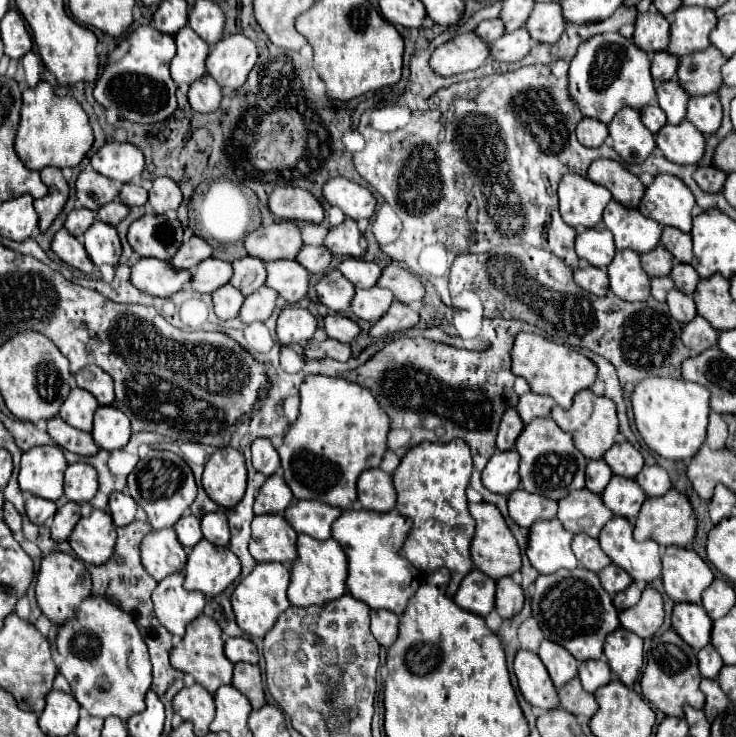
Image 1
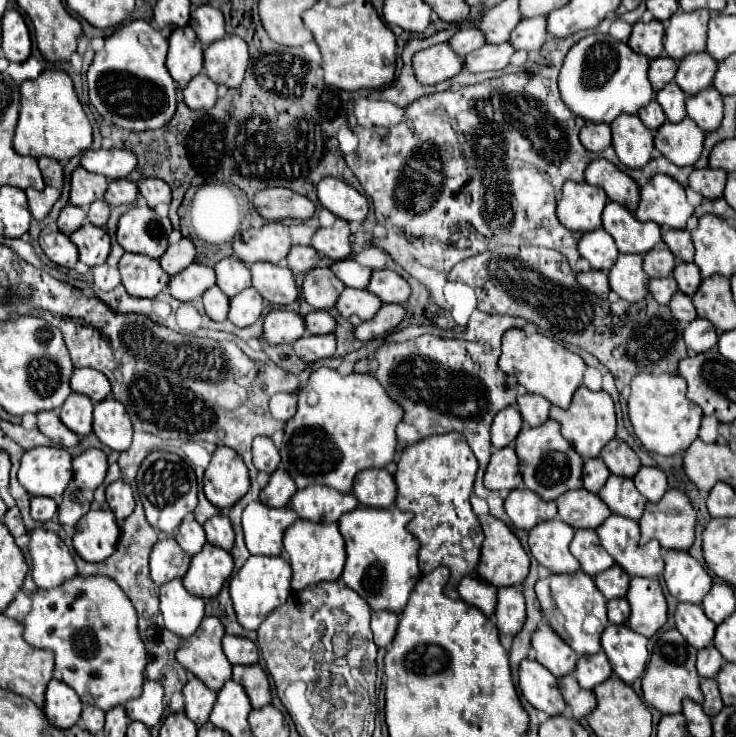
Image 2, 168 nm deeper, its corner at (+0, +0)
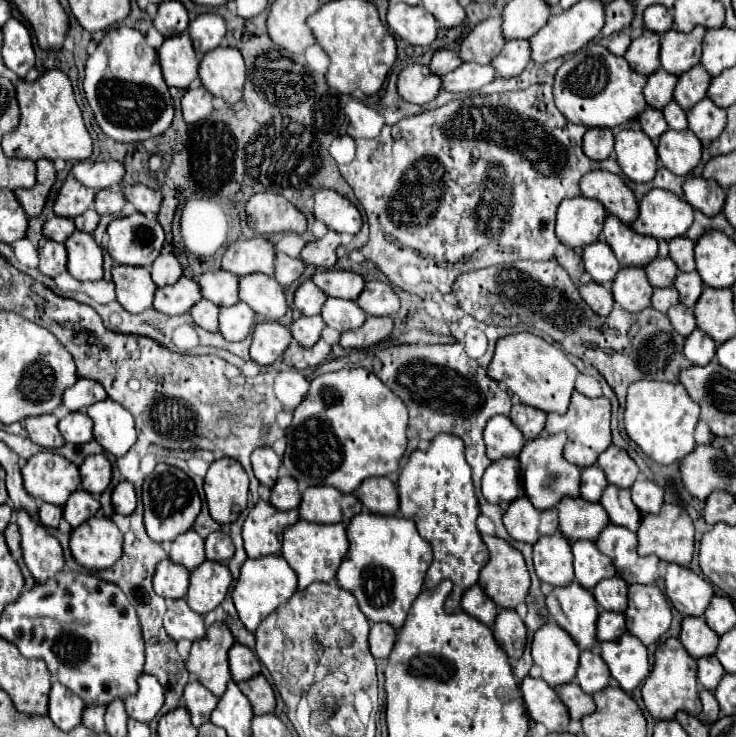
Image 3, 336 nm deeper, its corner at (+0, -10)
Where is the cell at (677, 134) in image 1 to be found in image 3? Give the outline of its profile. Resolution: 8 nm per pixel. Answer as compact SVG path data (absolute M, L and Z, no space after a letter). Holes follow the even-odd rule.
M666 131L658 141L658 157L674 175L688 175L700 161L702 145L692 131Z

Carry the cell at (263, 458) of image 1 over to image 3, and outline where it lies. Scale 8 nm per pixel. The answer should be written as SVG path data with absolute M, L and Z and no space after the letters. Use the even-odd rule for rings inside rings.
M258 447L258 451L254 451L254 455L252 455L254 475L266 487L272 487L276 483L280 463L282 463L282 459L270 447Z

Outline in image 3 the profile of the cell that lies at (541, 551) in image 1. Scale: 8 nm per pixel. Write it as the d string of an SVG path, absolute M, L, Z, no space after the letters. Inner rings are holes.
M560 535L542 537L534 545L534 569L540 581L562 587L574 581L570 543Z

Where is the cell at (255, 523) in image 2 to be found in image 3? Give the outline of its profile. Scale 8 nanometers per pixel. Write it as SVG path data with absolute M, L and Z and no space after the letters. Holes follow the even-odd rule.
M258 501L244 521L244 547L248 557L266 557L280 553L282 531L298 521L298 509L278 511L268 501Z

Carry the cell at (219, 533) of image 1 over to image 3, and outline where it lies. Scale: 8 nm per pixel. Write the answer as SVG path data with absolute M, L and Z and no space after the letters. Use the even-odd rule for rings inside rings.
M216 531L206 537L206 557L210 561L226 561L234 555L234 543L226 531Z

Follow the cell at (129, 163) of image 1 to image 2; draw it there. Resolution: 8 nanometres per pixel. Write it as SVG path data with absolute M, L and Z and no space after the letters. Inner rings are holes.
M118 147L98 149L98 151L88 149L82 155L80 165L92 173L100 173L114 181L128 177L136 169L138 157L130 149L118 149Z

